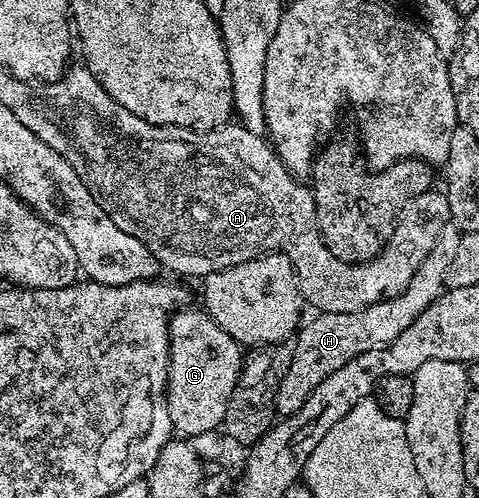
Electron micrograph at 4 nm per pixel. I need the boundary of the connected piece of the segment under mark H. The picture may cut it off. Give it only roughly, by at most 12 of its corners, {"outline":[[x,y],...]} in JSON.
{"outline":[[446,225],[405,290],[296,332],[277,410],[385,347],[441,295],[462,232]]}

